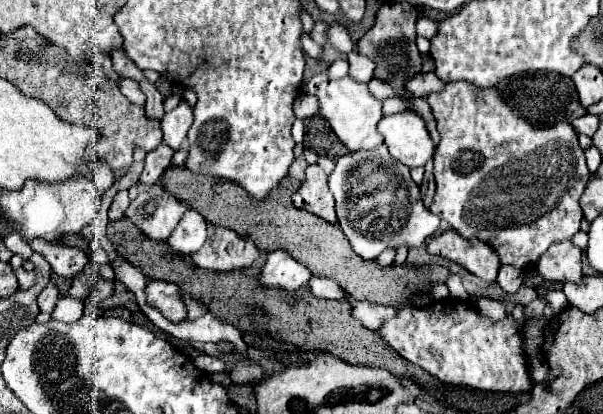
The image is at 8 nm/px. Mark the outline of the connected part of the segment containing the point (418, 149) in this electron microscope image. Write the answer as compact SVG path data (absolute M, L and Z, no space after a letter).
M414 112L384 116L378 122L378 134L384 138L390 156L408 168L424 166L434 154L434 144L428 136L424 120Z

